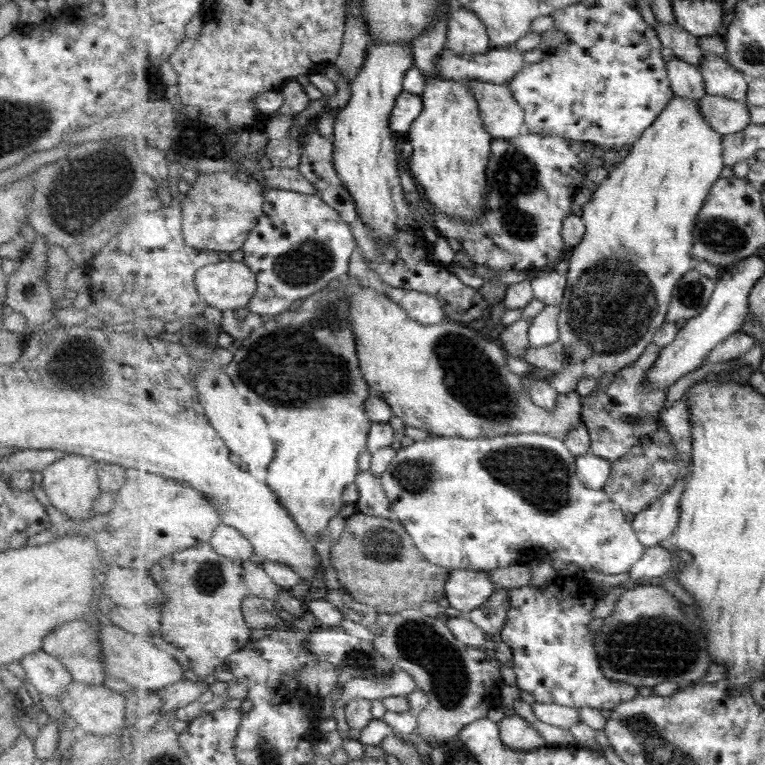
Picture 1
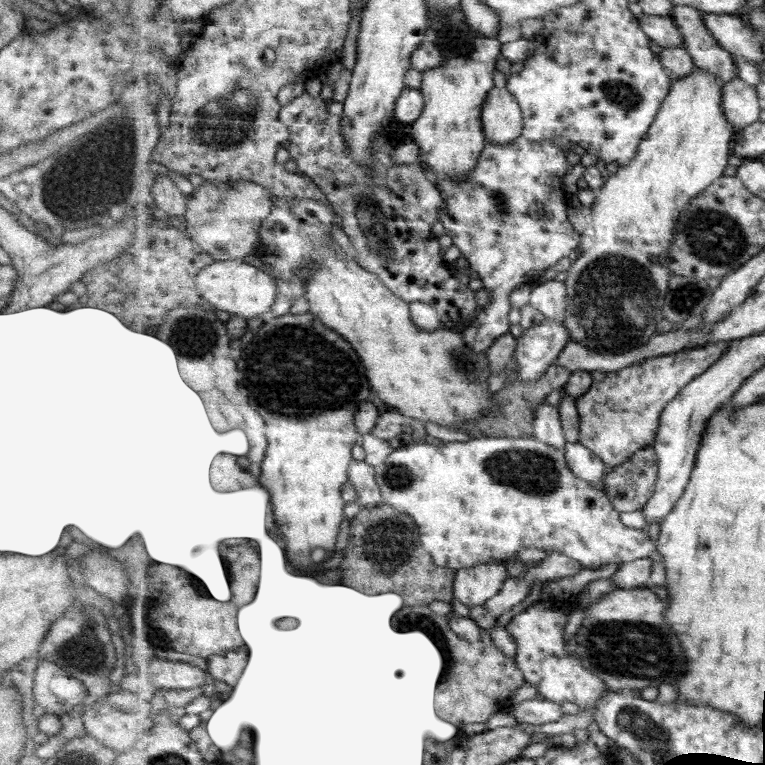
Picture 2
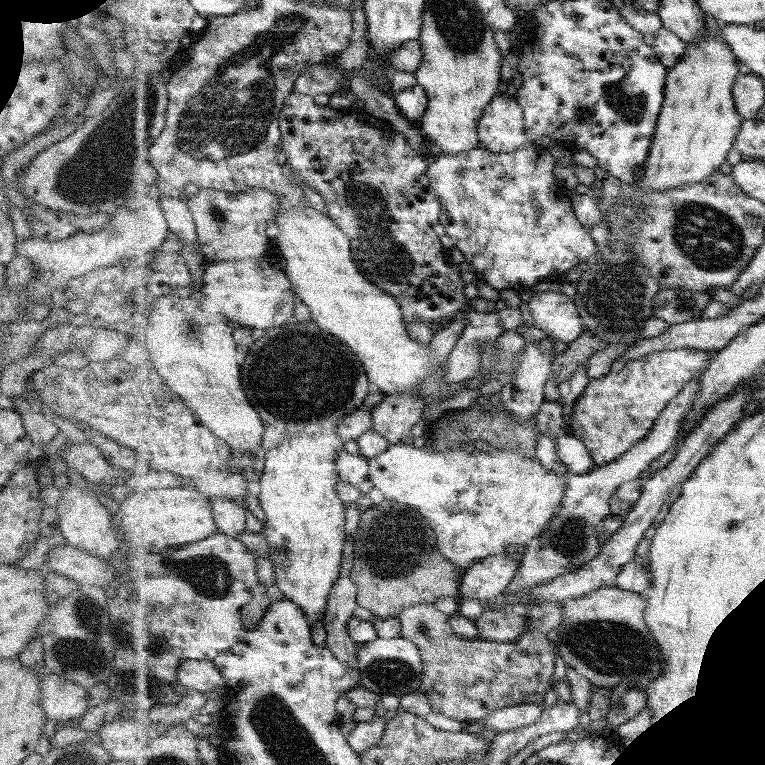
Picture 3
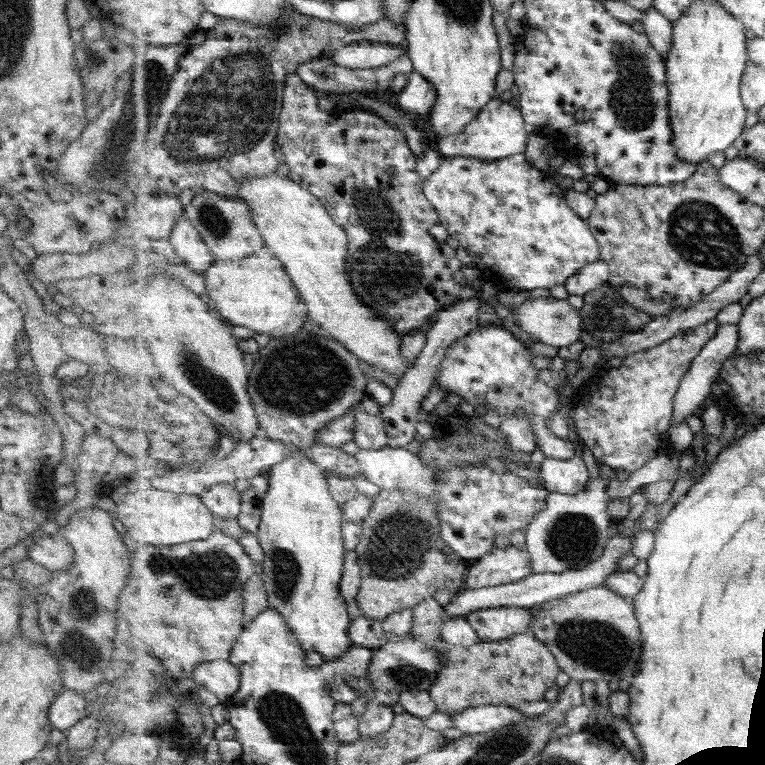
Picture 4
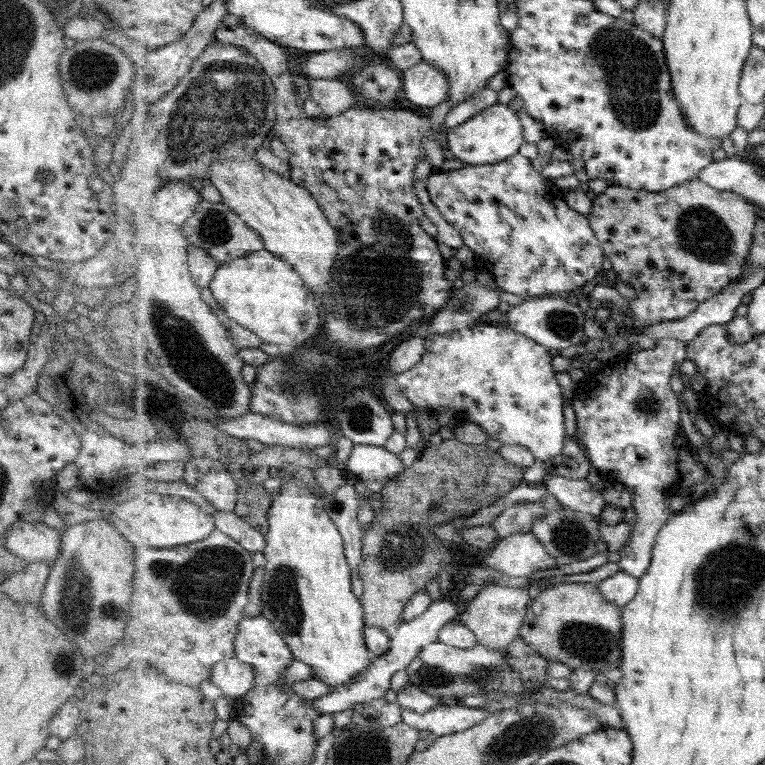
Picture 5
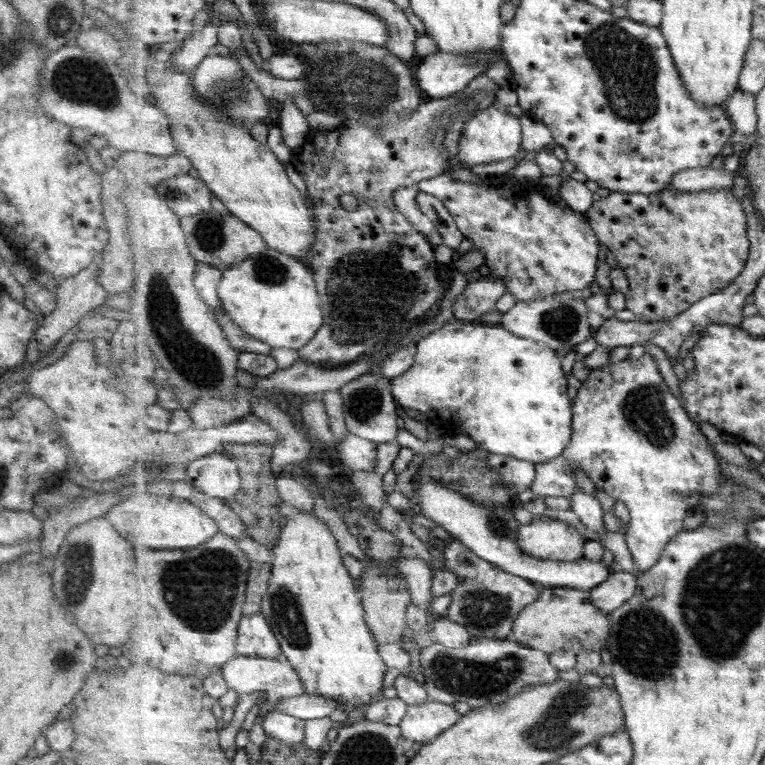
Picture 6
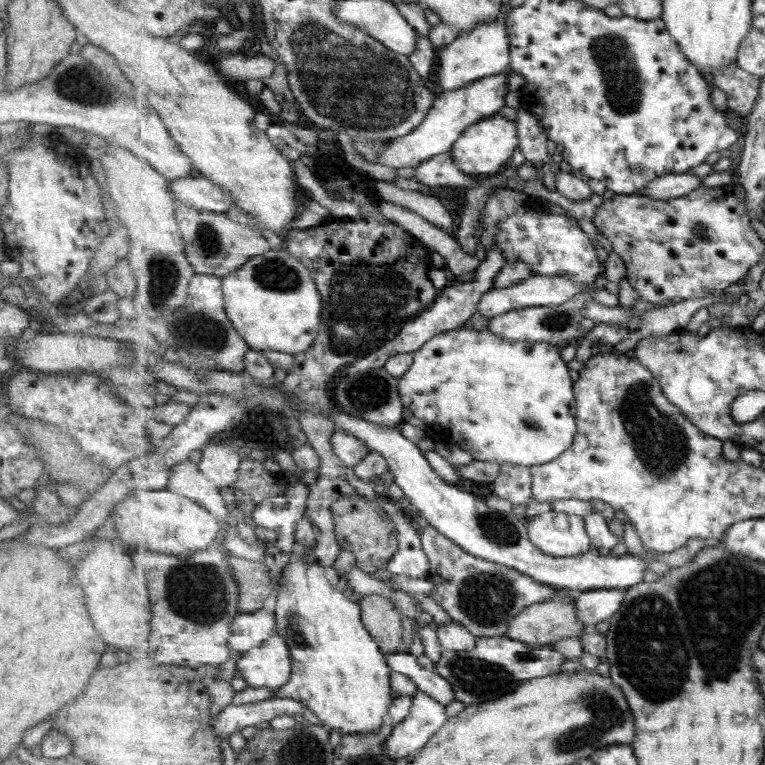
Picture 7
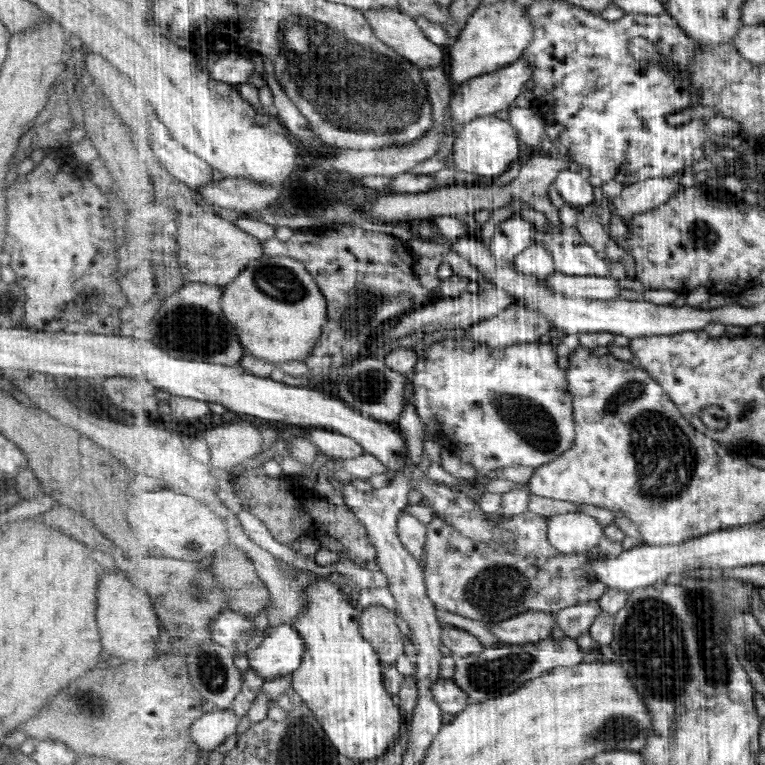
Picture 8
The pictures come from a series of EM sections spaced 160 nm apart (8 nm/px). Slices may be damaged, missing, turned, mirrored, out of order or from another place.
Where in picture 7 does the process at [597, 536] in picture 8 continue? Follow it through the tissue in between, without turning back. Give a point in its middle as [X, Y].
[558, 542]

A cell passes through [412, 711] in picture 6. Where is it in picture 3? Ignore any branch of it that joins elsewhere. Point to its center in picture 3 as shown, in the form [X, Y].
[504, 720]

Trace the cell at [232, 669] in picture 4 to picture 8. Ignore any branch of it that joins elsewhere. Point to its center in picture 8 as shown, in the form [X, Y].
[282, 652]

